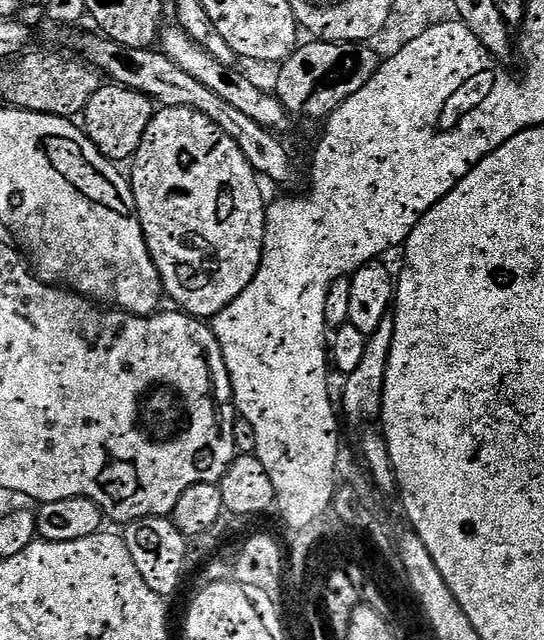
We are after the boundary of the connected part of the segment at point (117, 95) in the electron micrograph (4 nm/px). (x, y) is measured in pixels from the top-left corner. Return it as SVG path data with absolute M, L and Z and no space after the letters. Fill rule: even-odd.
M111 82L105 83L90 98L90 102L82 113L82 127L88 133L88 137L98 146L100 153L110 161L124 162L131 161L136 155L138 146L142 142L142 134L146 134L146 126L150 126L154 115L154 102L150 97L138 94L129 88L121 88L120 85Z

